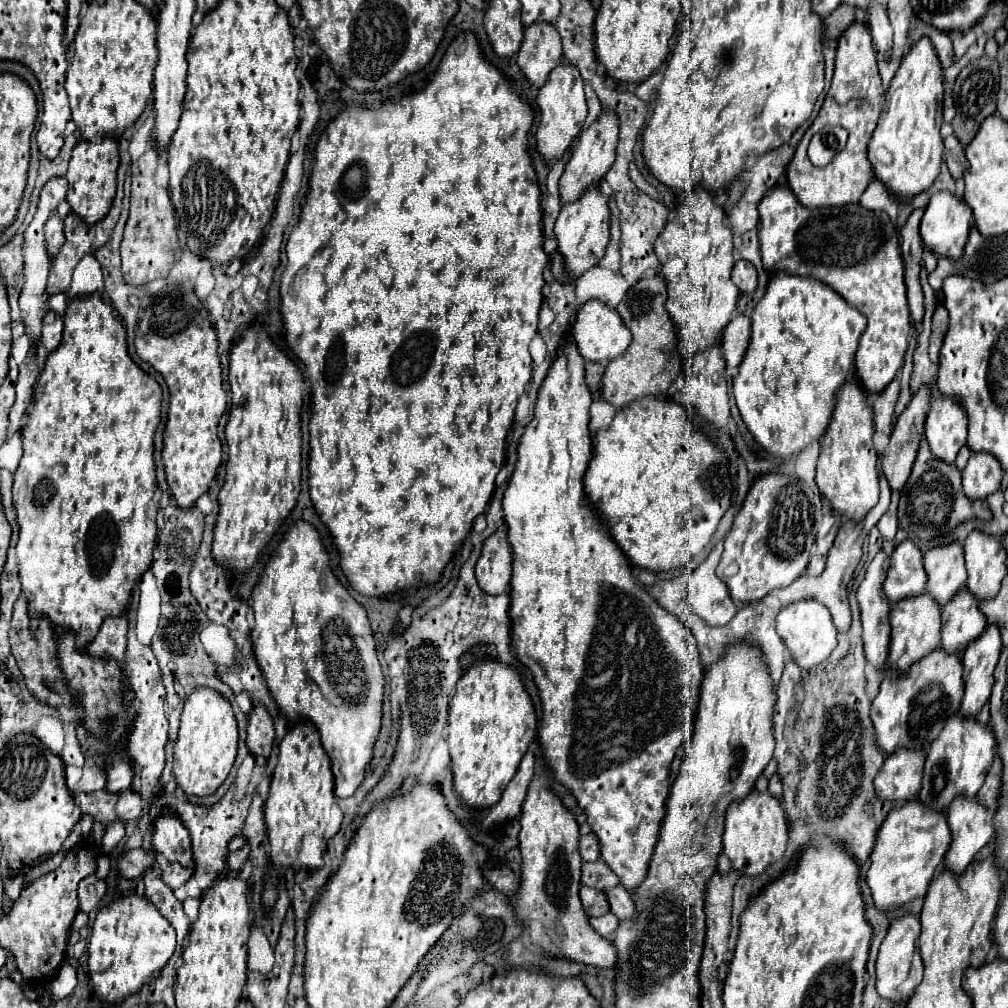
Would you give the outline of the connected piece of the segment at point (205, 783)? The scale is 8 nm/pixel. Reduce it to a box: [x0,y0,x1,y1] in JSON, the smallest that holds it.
[174,687,238,795]

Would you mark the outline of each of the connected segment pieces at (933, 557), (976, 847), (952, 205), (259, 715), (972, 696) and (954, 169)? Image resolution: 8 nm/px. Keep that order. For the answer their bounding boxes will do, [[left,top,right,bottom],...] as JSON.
[[924,541,966,605],[944,799,994,873],[920,191,972,259],[248,703,274,757],[960,623,1002,715],[944,135,968,179]]

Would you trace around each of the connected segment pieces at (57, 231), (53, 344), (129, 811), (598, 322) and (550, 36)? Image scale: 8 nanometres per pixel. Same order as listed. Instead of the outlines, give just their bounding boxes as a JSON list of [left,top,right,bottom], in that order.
[[44,215,64,257],[40,311,64,353],[116,789,142,823],[572,299,632,363],[518,23,562,87]]

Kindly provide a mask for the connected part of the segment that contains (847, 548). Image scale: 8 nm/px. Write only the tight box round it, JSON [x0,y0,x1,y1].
[770,473,892,633]

